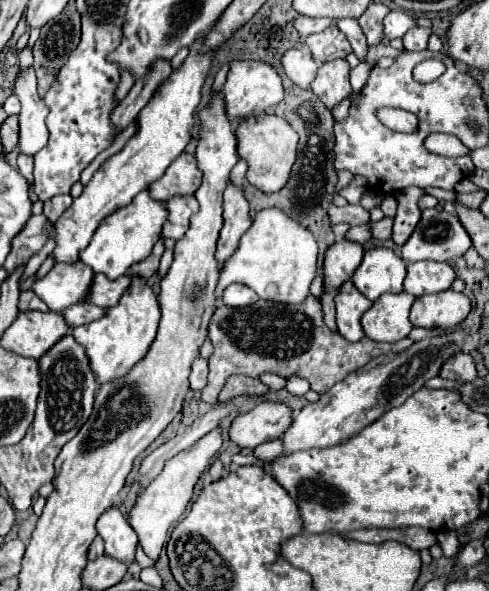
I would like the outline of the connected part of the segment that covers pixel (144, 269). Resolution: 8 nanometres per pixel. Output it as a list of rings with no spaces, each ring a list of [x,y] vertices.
[[[159,237],[159,241],[155,243],[155,247],[153,247],[151,255],[149,255],[147,259],[143,259],[143,261],[139,261],[139,263],[135,263],[135,265],[131,267],[133,275],[139,275],[139,277],[143,277],[143,279],[151,277],[151,275],[157,271],[157,267],[159,267],[159,259],[161,259],[163,251],[165,251],[163,237]]]

